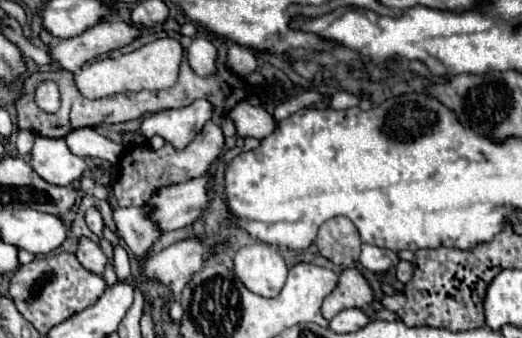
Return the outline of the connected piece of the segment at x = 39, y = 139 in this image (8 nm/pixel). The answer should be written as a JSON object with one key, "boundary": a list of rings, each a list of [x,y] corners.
{"boundary":[[[36,136],[30,164],[40,178],[58,186],[68,186],[86,172],[84,158],[72,154],[64,138]]]}

